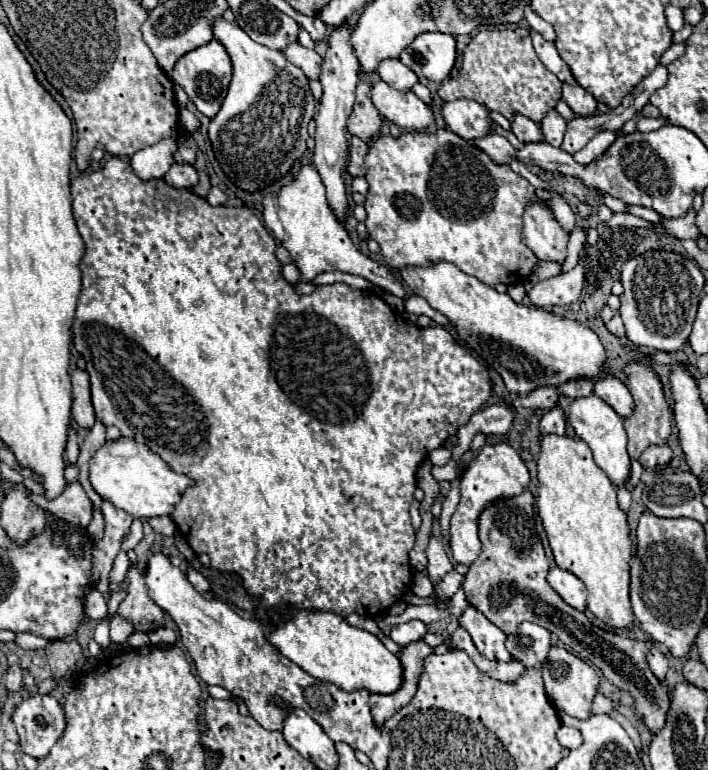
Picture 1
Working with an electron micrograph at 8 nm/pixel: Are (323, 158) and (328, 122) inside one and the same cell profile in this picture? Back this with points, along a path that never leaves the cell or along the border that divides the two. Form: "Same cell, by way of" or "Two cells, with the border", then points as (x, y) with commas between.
Same cell, by way of (320, 157)

